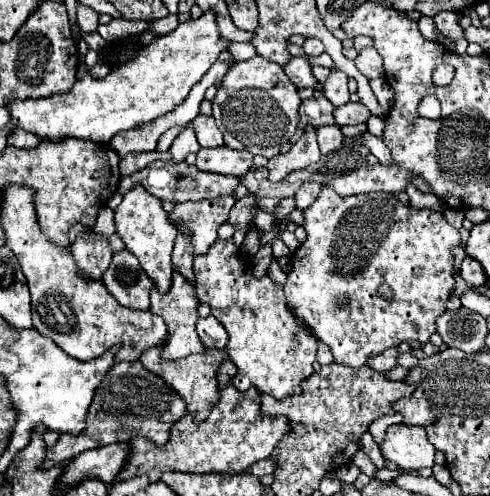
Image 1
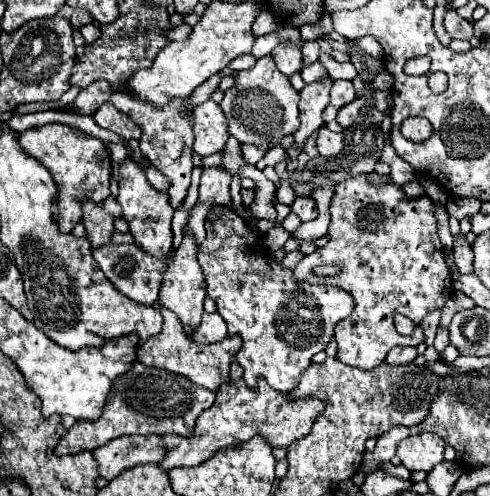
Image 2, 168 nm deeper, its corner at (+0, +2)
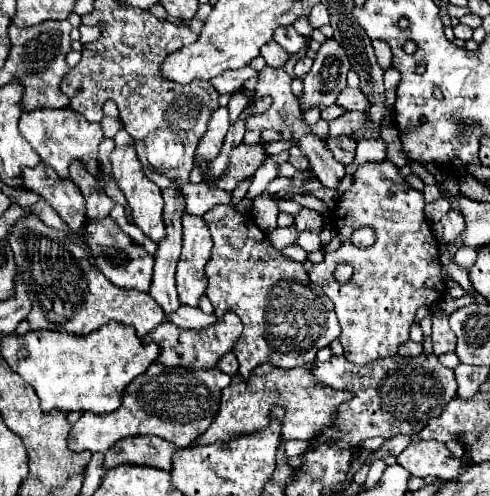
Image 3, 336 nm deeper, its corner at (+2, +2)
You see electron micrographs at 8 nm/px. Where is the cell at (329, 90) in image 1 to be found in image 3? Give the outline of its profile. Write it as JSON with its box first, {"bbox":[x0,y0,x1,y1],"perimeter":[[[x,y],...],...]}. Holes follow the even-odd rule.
{"bbox":[337,88,371,110],"perimeter":[[[345,88],[339,98],[337,104],[345,110],[369,110],[371,102],[363,96],[363,92],[359,88]]]}

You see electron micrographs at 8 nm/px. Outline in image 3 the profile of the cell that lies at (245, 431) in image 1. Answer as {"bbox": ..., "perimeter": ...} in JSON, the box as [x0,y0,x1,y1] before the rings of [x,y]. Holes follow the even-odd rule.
{"bbox":[197,364,349,444],"perimeter":[[[261,364],[257,370],[253,370],[249,380],[243,380],[241,374],[233,376],[231,384],[223,390],[221,406],[213,424],[201,438],[197,438],[197,444],[213,444],[217,440],[229,442],[239,434],[249,434],[263,428],[269,422],[269,412],[275,404],[285,408],[281,430],[281,436],[285,440],[313,440],[317,434],[321,434],[321,430],[329,428],[337,406],[349,398],[349,390],[321,386],[321,382],[313,378],[313,366],[301,366],[297,370],[277,370],[277,366]]]}

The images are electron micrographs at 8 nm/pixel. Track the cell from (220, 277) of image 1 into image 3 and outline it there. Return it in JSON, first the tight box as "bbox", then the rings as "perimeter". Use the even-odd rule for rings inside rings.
{"bbox":[203,206,341,378],"perimeter":[[[217,206],[203,218],[213,236],[211,258],[205,266],[205,274],[209,280],[205,294],[211,300],[217,318],[231,310],[243,322],[243,334],[233,346],[233,352],[239,360],[239,374],[243,378],[249,378],[253,368],[259,364],[273,364],[277,368],[297,368],[305,366],[301,362],[315,362],[315,354],[321,348],[329,346],[341,332],[333,302],[325,294],[321,294],[321,290],[317,290],[313,282],[309,282],[303,264],[285,258],[283,252],[273,248],[273,244],[269,242],[269,234],[257,228],[251,214],[243,214],[233,206]]]}

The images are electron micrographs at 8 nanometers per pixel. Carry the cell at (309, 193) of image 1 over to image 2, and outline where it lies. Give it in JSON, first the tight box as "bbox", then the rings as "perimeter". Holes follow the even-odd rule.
{"bbox":[291,196,317,222],"perimeter":[[[297,196],[295,202],[291,204],[291,212],[295,212],[303,222],[315,220],[317,218],[317,204],[311,196]]]}

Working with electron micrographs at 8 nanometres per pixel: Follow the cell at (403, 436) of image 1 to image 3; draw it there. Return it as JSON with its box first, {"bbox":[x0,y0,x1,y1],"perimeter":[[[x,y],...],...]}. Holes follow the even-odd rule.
{"bbox":[397,440,463,480],"perimeter":[[[421,440],[407,446],[397,456],[397,462],[411,472],[411,476],[419,478],[437,476],[443,480],[453,480],[463,472],[463,460],[455,458],[447,446],[437,440]]]}

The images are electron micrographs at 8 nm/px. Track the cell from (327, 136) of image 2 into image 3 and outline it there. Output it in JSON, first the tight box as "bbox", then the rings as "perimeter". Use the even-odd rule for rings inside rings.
{"bbox":[327,138,355,166],"perimeter":[[[331,138],[327,142],[327,148],[333,152],[335,160],[343,166],[349,166],[355,162],[355,140],[353,138]]]}

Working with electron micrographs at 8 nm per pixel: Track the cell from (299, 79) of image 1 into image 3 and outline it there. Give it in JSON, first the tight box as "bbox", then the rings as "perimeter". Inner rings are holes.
{"bbox":[261,42,289,68],"perimeter":[[[277,42],[265,44],[265,46],[261,48],[261,56],[265,58],[267,66],[271,66],[271,68],[281,68],[281,66],[285,66],[285,62],[287,62],[287,58],[289,58],[289,54],[287,54]]]}

